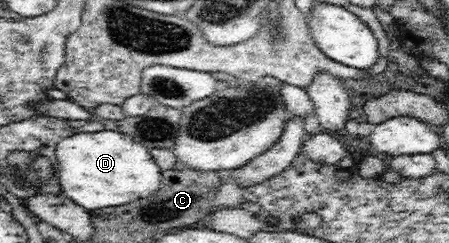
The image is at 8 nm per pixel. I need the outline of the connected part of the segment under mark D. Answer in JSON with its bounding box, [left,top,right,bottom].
[55,130,161,210]

